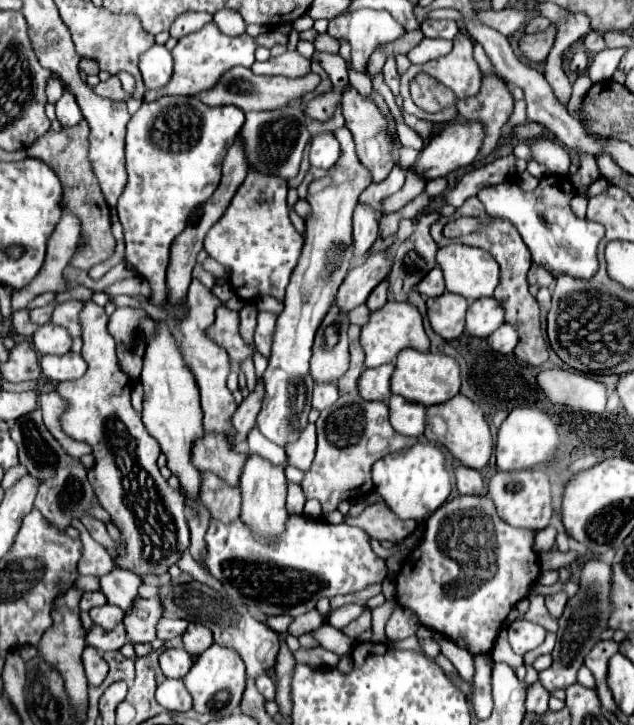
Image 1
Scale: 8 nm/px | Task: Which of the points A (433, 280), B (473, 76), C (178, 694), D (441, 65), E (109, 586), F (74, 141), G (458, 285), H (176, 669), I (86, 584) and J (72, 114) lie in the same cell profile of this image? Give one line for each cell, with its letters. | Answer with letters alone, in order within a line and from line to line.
A
B D
C
E
F
G
H
I
J

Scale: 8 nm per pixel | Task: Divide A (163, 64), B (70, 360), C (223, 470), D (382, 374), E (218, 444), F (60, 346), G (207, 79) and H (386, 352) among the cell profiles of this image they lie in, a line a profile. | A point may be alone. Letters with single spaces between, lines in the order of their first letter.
A
B
C E
D
F
G
H

